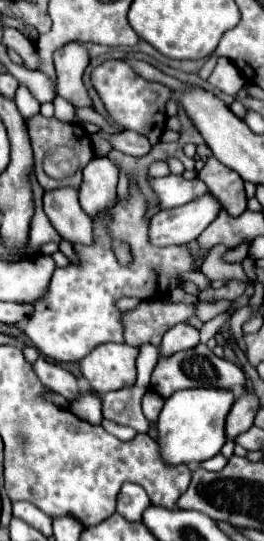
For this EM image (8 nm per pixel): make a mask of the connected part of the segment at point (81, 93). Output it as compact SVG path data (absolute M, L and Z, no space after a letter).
M69 42L55 50L55 70L57 70L57 92L75 108L93 106L87 88L83 84L83 72L89 64L87 50L79 42Z

